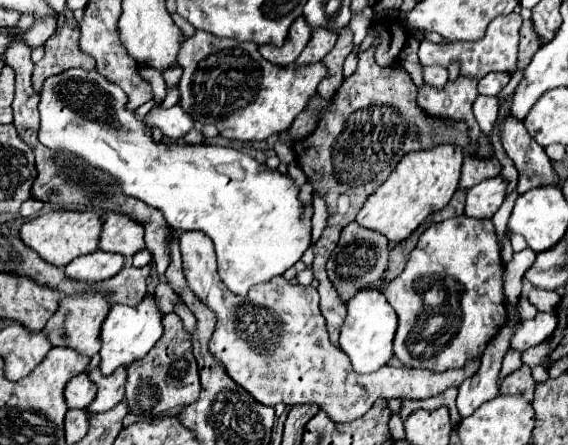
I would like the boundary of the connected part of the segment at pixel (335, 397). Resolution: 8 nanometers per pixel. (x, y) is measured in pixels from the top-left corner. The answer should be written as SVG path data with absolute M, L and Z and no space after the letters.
M181 231L179 249L193 293L217 315L217 329L209 349L213 349L213 355L225 365L229 377L263 405L317 403L335 423L351 423L363 417L377 399L427 399L447 387L459 387L481 363L479 359L469 361L465 369L453 369L449 373L389 365L369 375L355 373L349 357L329 341L315 287L291 285L279 275L267 283L253 285L245 297L239 297L229 293L221 283L213 241L209 241L205 233Z

